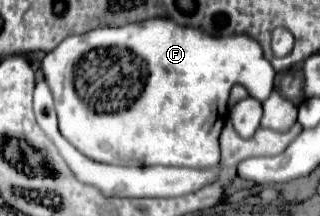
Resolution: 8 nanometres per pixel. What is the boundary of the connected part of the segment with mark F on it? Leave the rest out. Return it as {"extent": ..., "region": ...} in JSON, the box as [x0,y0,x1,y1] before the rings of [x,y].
{"extent":[41,18,275,168],"region":[[[149,18],[137,24],[127,24],[119,28],[95,28],[87,34],[79,36],[69,36],[65,38],[55,50],[51,50],[41,64],[41,70],[45,74],[45,80],[55,96],[55,110],[59,118],[59,130],[61,134],[87,158],[99,160],[105,164],[119,164],[119,166],[151,166],[151,164],[167,164],[167,166],[189,166],[189,168],[209,168],[211,164],[221,160],[221,150],[219,150],[219,134],[227,118],[227,100],[231,94],[231,88],[235,84],[241,84],[249,90],[249,94],[263,102],[269,98],[269,94],[275,90],[275,70],[265,60],[261,44],[247,36],[247,34],[233,34],[233,36],[213,36],[207,34],[201,28],[189,28],[189,26],[179,26],[171,22],[169,18]]]}

